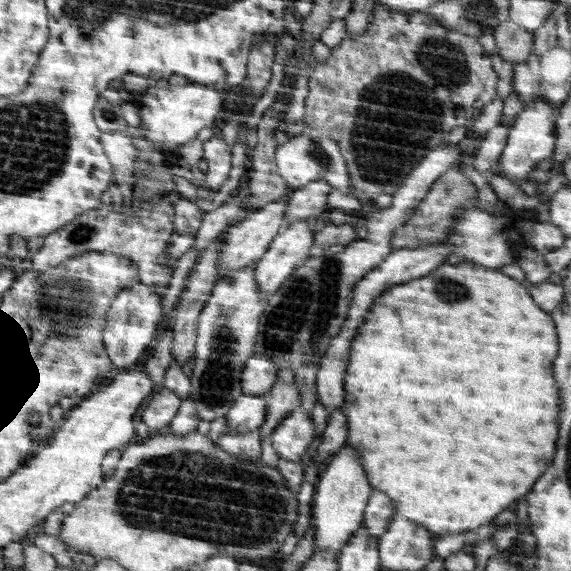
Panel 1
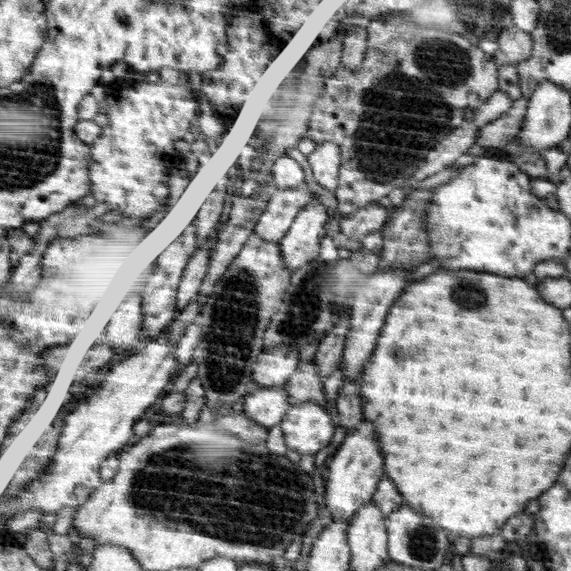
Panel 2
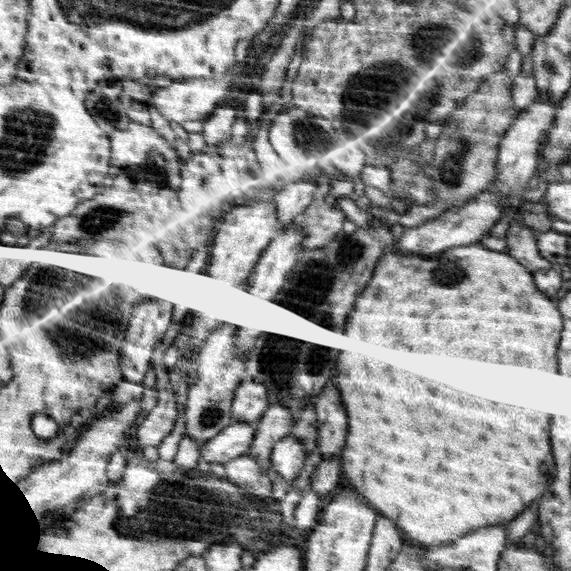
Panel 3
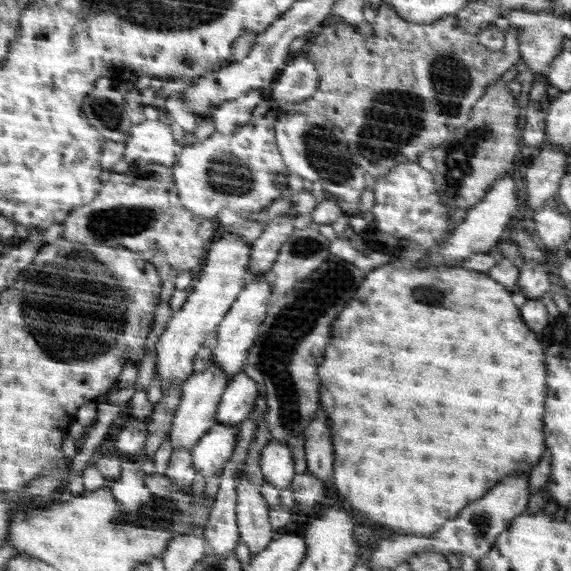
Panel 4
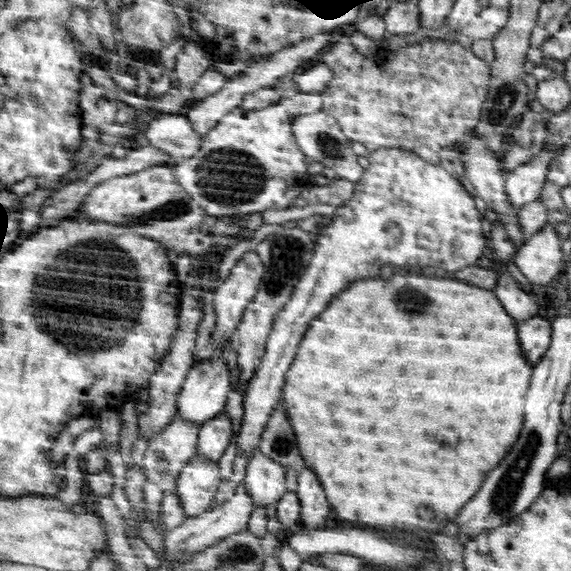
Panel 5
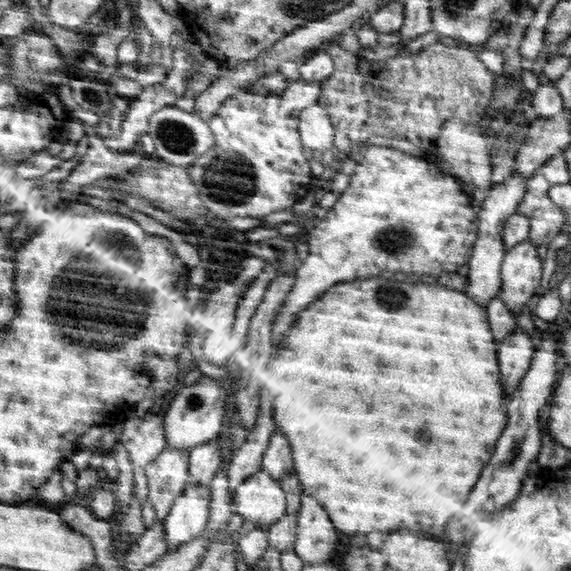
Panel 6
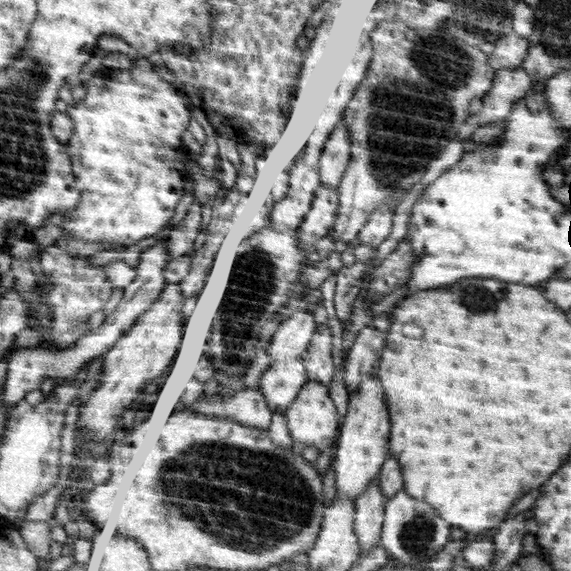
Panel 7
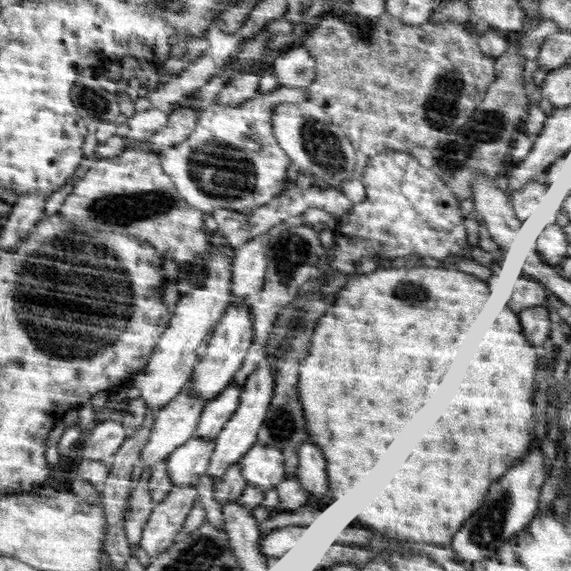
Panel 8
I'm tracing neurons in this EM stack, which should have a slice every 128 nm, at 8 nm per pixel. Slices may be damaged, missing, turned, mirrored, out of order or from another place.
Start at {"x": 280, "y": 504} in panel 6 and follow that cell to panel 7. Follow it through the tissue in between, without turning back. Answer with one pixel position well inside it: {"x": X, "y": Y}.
{"x": 314, "y": 419}

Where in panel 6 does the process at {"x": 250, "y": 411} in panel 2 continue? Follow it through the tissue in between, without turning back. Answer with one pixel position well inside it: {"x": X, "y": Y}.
{"x": 191, "y": 511}

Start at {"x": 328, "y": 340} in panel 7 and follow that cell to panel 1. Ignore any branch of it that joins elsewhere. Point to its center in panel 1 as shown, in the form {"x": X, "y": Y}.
{"x": 283, "y": 398}

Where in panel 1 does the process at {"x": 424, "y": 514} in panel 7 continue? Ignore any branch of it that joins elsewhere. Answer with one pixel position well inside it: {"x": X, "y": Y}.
{"x": 406, "y": 545}

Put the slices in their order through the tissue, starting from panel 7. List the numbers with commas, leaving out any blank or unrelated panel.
7, 2, 1, 3, 4, 8, 5, 6

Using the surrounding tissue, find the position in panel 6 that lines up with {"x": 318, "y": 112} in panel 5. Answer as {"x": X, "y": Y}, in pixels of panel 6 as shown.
{"x": 313, "y": 107}

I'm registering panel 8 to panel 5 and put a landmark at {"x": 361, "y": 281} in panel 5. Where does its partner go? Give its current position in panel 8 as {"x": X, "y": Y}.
{"x": 356, "y": 279}

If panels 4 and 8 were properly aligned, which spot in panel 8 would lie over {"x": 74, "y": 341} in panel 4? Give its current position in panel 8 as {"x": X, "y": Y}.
{"x": 64, "y": 336}

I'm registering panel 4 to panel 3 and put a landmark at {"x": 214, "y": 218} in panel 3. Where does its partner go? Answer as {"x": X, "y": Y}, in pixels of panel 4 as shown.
{"x": 202, "y": 236}

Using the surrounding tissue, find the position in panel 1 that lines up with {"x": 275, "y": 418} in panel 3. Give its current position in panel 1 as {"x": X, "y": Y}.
{"x": 272, "y": 409}

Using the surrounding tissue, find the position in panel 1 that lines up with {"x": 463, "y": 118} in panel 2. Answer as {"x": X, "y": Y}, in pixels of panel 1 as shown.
{"x": 459, "y": 117}

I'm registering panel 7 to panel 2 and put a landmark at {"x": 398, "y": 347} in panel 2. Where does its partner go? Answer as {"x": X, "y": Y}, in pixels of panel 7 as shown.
{"x": 395, "y": 342}

